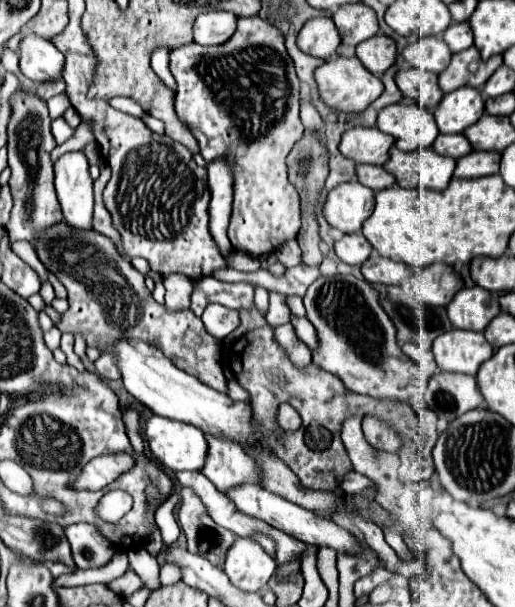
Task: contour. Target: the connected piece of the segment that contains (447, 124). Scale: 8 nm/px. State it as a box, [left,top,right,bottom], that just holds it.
[435,87,485,133]

